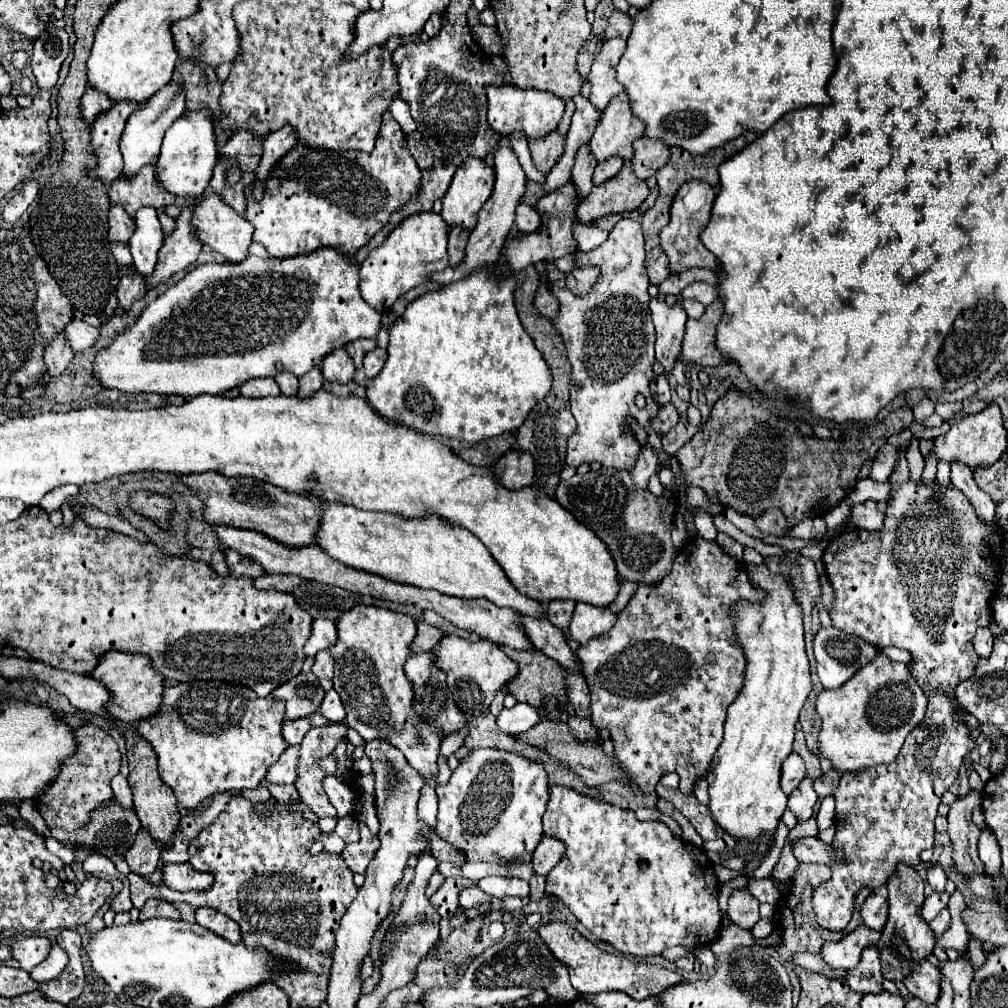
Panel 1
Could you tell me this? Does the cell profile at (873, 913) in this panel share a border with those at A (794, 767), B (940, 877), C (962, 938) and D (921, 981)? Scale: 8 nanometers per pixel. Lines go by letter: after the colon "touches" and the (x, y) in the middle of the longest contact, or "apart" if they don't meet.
A: apart
B: apart
C: apart
D: apart

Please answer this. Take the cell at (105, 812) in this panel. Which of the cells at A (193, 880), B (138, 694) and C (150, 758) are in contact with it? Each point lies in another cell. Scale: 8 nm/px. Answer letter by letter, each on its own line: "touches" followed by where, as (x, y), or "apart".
A: apart
B: apart
C: touches (137, 817)

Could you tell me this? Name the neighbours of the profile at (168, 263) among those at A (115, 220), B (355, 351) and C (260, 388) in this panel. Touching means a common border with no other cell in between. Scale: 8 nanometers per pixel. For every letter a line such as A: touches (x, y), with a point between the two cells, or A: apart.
A: apart
B: apart
C: apart

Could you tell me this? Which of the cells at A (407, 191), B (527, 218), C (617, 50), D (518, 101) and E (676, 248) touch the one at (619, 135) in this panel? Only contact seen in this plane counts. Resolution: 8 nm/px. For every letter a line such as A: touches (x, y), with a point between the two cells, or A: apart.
A: apart
B: apart
C: touches (611, 99)
D: apart
E: apart

